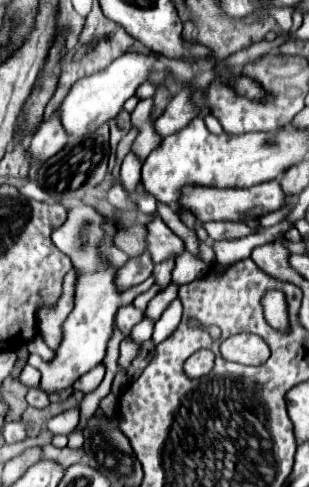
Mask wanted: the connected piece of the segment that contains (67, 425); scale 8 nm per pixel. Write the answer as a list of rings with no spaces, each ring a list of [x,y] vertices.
[[[79,408],[66,410],[48,421],[48,429],[53,434],[68,435],[76,429],[79,415]]]

